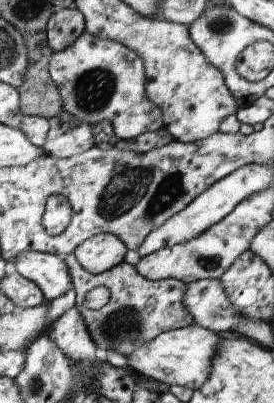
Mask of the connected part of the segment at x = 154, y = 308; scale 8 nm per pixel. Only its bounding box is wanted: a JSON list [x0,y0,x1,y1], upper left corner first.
[63,254,195,357]

